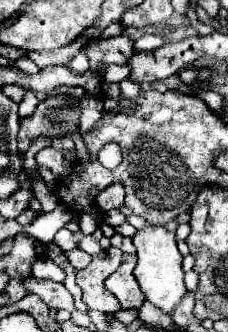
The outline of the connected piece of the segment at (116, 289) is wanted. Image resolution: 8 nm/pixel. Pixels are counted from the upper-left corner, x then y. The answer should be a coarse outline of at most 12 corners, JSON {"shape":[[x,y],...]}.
{"shape":[[135,255],[105,279],[121,307],[139,309],[145,295],[133,275]]}

